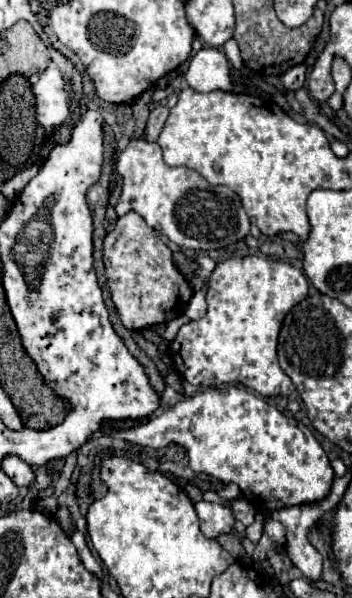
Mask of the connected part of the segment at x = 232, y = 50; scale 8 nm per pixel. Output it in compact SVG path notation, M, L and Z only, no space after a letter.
M234 39L226 41L226 43L224 43L224 51L226 51L226 57L230 59L232 67L240 71L240 69L244 67L244 63L242 63L242 59L240 59L240 51L238 51L238 45L236 45L236 41L234 41Z

